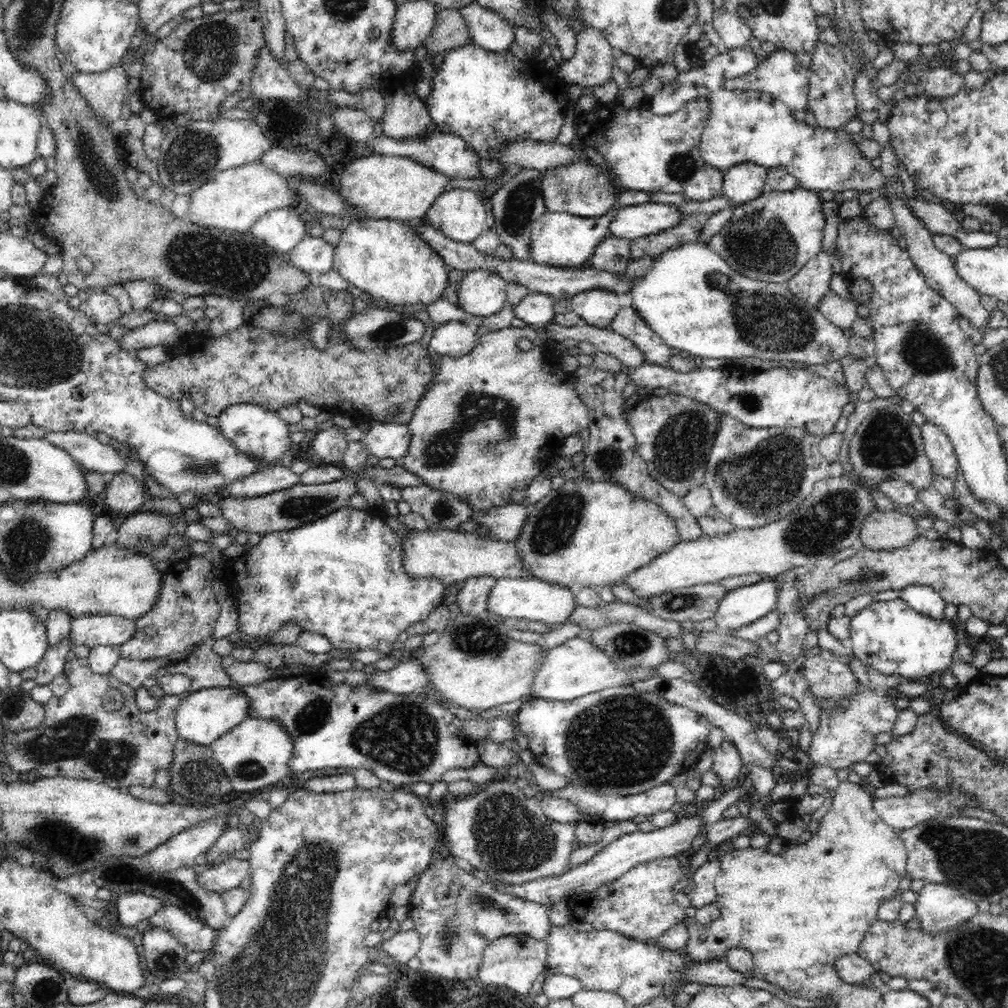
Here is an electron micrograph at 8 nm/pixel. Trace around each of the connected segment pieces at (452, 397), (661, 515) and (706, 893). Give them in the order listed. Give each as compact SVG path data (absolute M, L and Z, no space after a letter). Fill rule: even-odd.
M526 325L521 328L505 327L499 331L486 330L483 335L477 336L476 346L474 346L470 354L464 354L460 358L440 356L436 353L432 353L431 356L433 356L431 367L436 376L432 378L432 382L429 383L425 393L420 397L412 413L412 418L406 424L410 431L411 441L408 452L401 458L402 466L408 469L410 473L420 477L426 486L430 486L432 489L448 491L456 495L460 500L468 502L472 509L496 508L497 506L512 503L511 494L514 490L516 488L520 488L523 491L526 490L532 480L558 456L557 451L562 440L567 436L572 436L588 428L589 412L587 406L576 394L572 376L561 368L559 362L561 356L543 346L542 336L535 328ZM522 338L528 338L533 342L530 350L518 349L518 340Z
M585 477L567 480L560 488L551 490L542 500L527 507L522 530L513 540L522 565L532 573L533 578L568 589L601 589L626 579L681 541L672 516L668 516L655 502L635 496L627 488L607 480Z
M718 859L706 862L704 866L698 867L694 871L694 888L689 893L690 904L694 908L702 908L715 902L717 892L715 891L715 878L720 870Z

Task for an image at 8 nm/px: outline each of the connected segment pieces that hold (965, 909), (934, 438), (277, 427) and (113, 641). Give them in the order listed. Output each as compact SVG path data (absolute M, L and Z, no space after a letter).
M926 883L918 893L913 907L915 910L914 918L920 920L919 928L928 934L940 934L940 932L954 930L978 914L976 901L962 896L959 890L952 888L952 886L946 886L946 884Z
M926 421L922 424L921 435L926 456L935 473L949 481L960 478L961 470L952 441L942 428Z
M240 403L227 406L218 416L218 427L242 454L263 460L265 464L280 464L282 458L289 459L288 454L294 444L290 439L288 424L284 423L276 411L268 410L252 403Z
M85 615L74 618L70 623L72 646L87 645L119 648L137 633L134 620L122 616Z

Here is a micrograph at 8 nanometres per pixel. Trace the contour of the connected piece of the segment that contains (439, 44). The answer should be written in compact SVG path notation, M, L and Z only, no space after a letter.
M438 8L434 26L423 45L428 53L434 55L436 52L444 53L447 50L472 43L471 40L468 25L457 8Z

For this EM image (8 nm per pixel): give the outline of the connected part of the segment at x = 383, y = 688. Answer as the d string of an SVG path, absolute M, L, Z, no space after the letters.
M406 660L399 662L388 671L375 671L370 675L365 685L380 692L392 694L420 694L424 687L430 688L429 676L424 672L420 661Z

